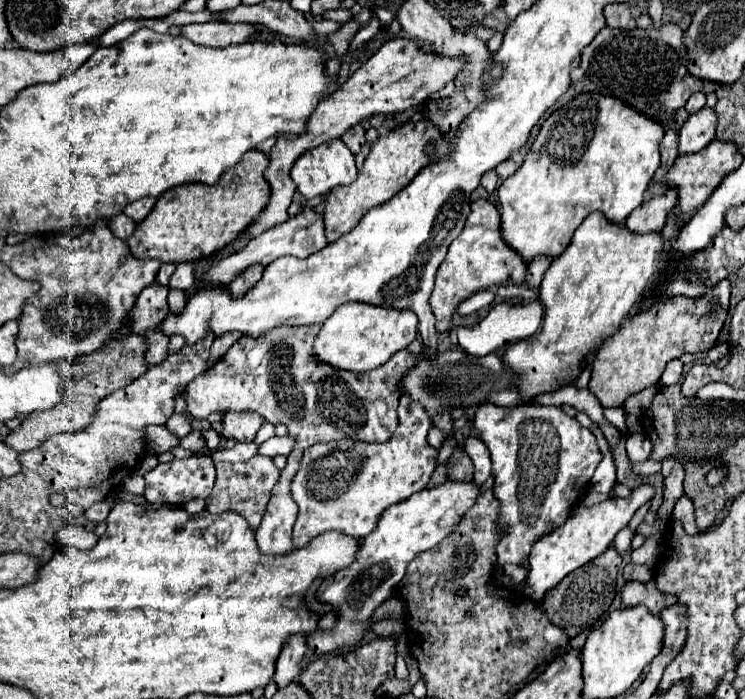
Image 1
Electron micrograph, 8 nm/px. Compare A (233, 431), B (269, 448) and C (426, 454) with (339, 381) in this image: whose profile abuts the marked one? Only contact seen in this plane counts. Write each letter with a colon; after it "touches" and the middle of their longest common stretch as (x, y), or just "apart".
A: touches (246, 411)
B: touches (293, 443)
C: touches (360, 439)

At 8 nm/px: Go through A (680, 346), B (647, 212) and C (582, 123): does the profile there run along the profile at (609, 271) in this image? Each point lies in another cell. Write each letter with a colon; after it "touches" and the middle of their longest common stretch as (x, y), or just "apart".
A: touches (614, 333)
B: touches (640, 232)
C: touches (581, 223)

